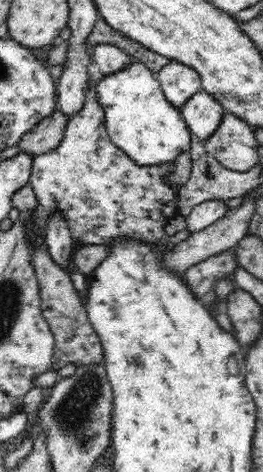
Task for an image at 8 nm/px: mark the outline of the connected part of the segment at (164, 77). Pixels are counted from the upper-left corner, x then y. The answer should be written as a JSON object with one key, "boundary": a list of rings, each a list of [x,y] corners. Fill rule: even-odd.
{"boundary":[[[171,60],[165,67],[161,67],[155,78],[160,81],[168,101],[177,109],[183,107],[195,93],[202,90],[199,72],[176,60]]]}

